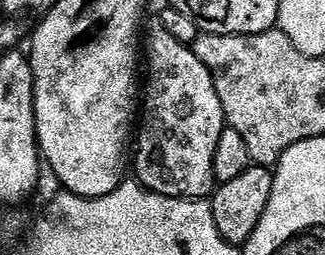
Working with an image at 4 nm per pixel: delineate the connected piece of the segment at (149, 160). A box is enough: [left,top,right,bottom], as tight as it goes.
[134,22,228,200]

